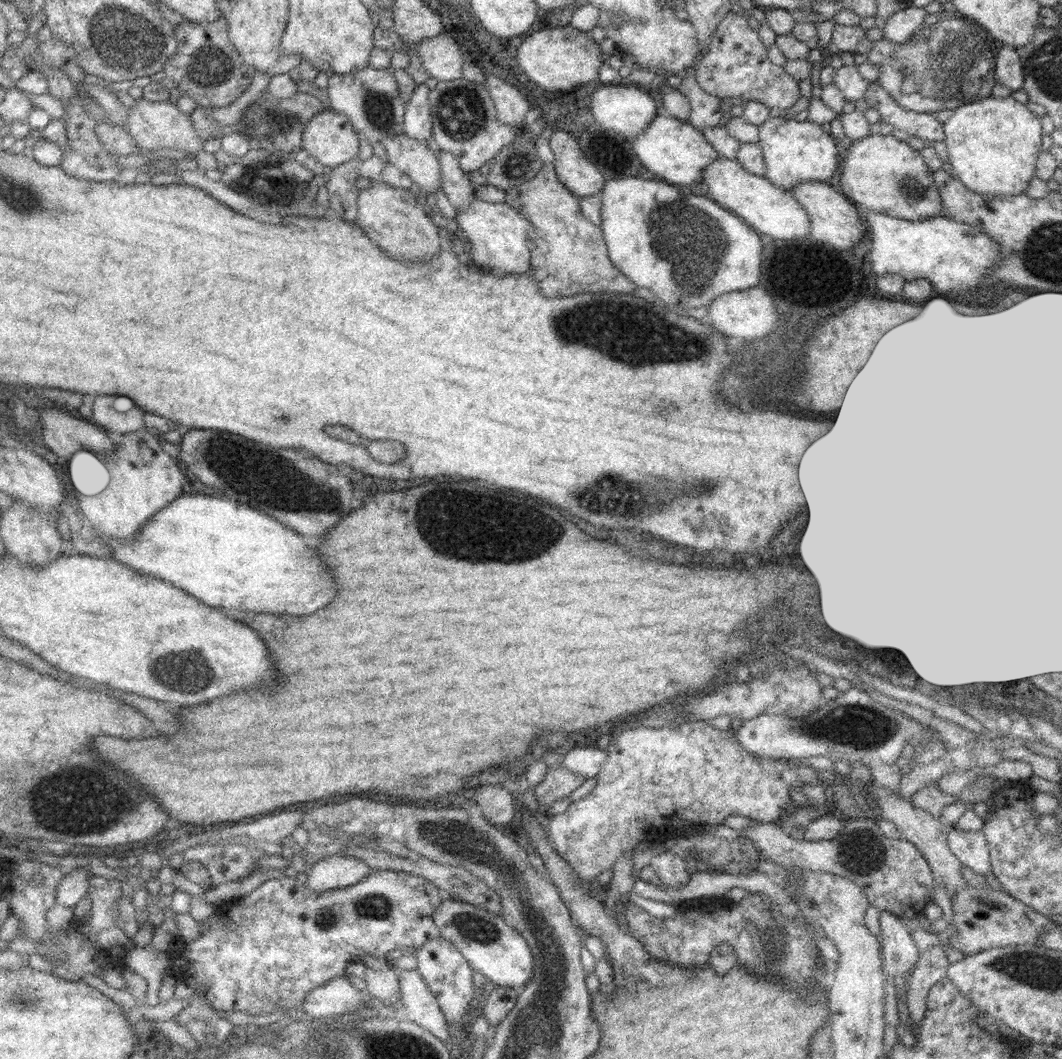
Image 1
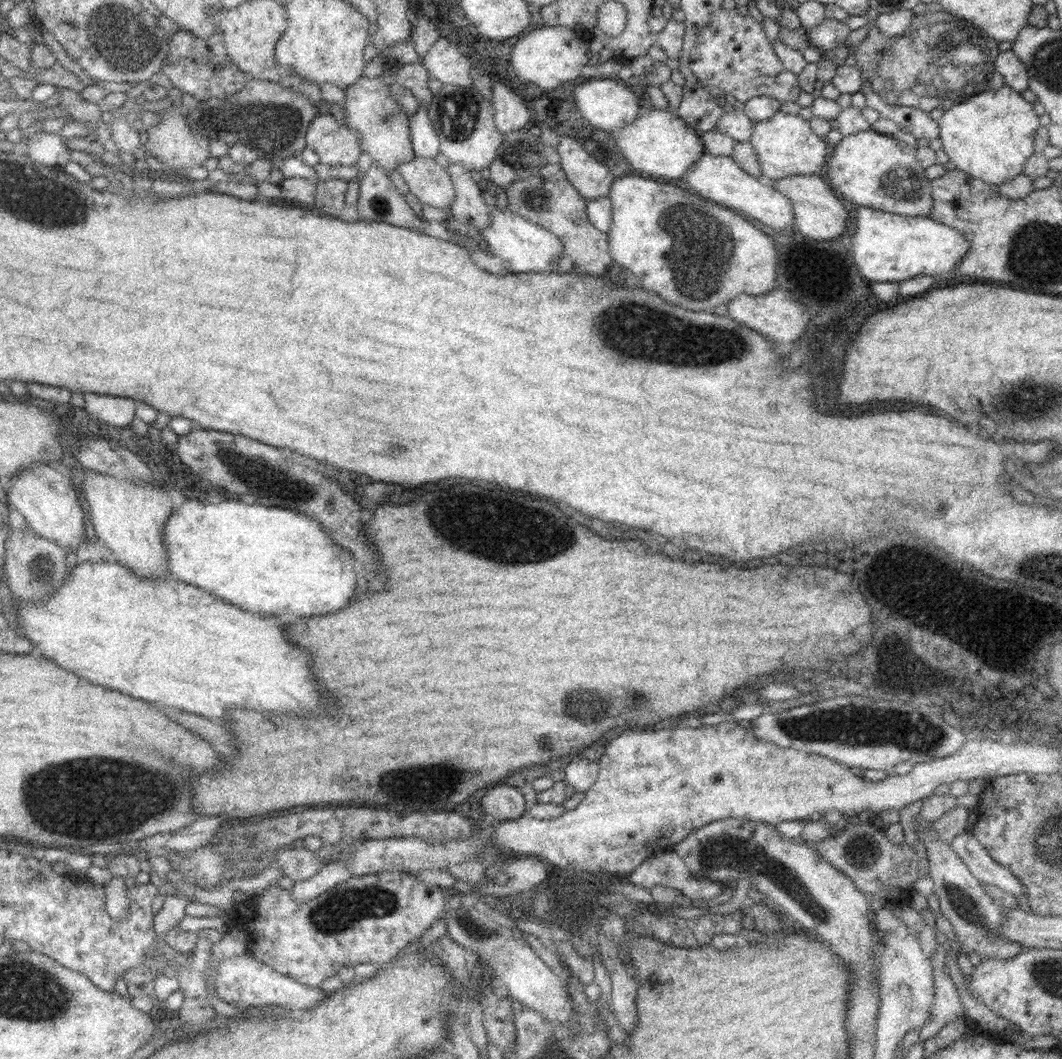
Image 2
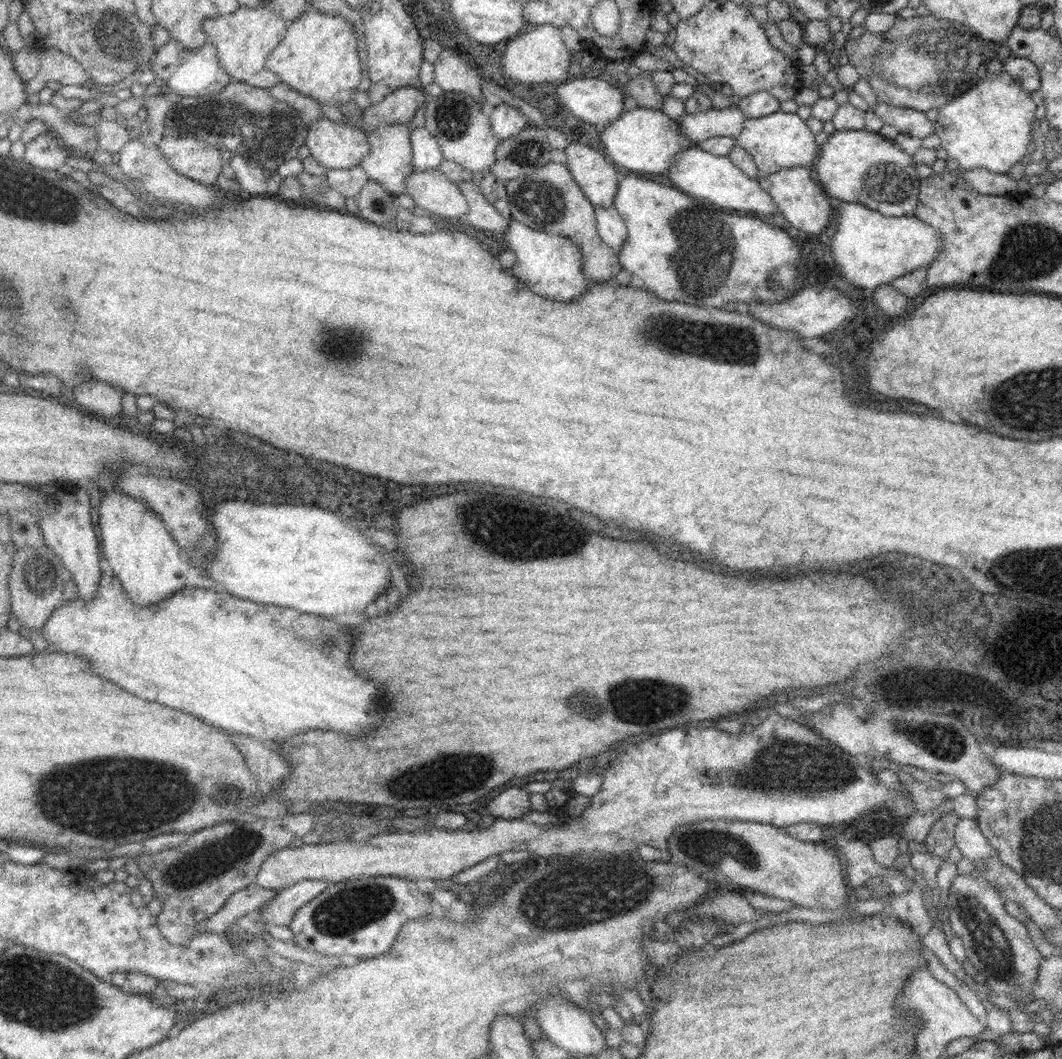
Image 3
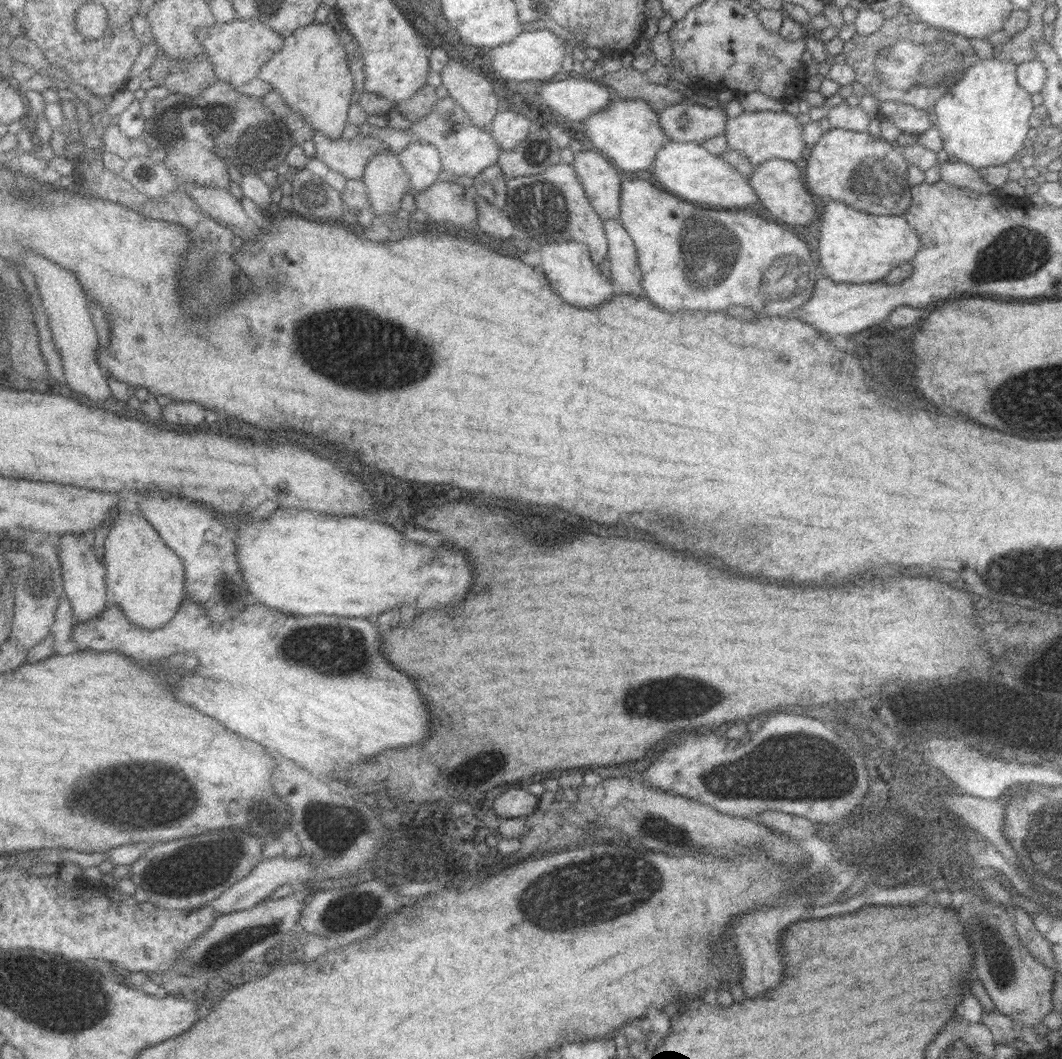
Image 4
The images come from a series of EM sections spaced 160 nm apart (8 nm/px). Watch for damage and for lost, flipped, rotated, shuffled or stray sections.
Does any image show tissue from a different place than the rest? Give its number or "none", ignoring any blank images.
none

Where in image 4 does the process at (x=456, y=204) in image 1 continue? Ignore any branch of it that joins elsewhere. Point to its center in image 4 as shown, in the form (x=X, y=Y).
(x=490, y=220)

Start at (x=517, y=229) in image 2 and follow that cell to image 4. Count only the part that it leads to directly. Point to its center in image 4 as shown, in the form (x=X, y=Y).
(x=568, y=267)

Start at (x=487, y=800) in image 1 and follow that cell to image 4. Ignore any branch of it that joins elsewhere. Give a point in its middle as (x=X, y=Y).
(x=512, y=803)

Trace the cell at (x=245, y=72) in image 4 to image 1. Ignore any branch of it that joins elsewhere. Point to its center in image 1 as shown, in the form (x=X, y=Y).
(x=259, y=21)

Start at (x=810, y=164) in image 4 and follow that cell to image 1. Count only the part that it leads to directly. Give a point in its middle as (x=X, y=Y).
(x=885, y=175)

